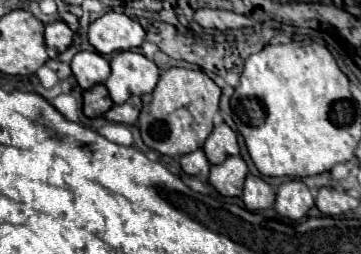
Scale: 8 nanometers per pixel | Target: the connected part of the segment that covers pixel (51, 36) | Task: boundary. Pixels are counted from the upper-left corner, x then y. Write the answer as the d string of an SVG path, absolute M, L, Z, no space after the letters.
M53 21L45 25L45 45L57 53L63 53L73 41L73 31L65 21Z

